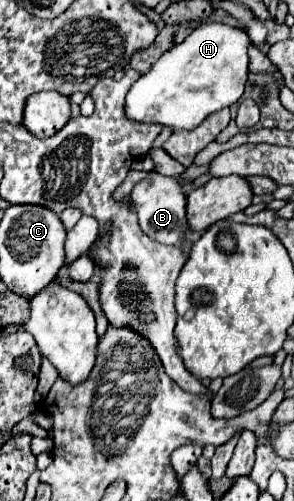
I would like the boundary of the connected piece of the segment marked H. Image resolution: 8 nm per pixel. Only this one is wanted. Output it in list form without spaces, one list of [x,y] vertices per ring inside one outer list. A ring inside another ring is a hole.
[[[204,22],[198,26],[182,44],[172,46],[160,60],[150,68],[148,74],[142,74],[126,94],[126,118],[134,122],[150,122],[168,126],[172,132],[176,130],[194,130],[200,126],[210,114],[230,108],[244,94],[246,78],[248,78],[248,50],[250,38],[244,30],[230,28],[220,22]]]

